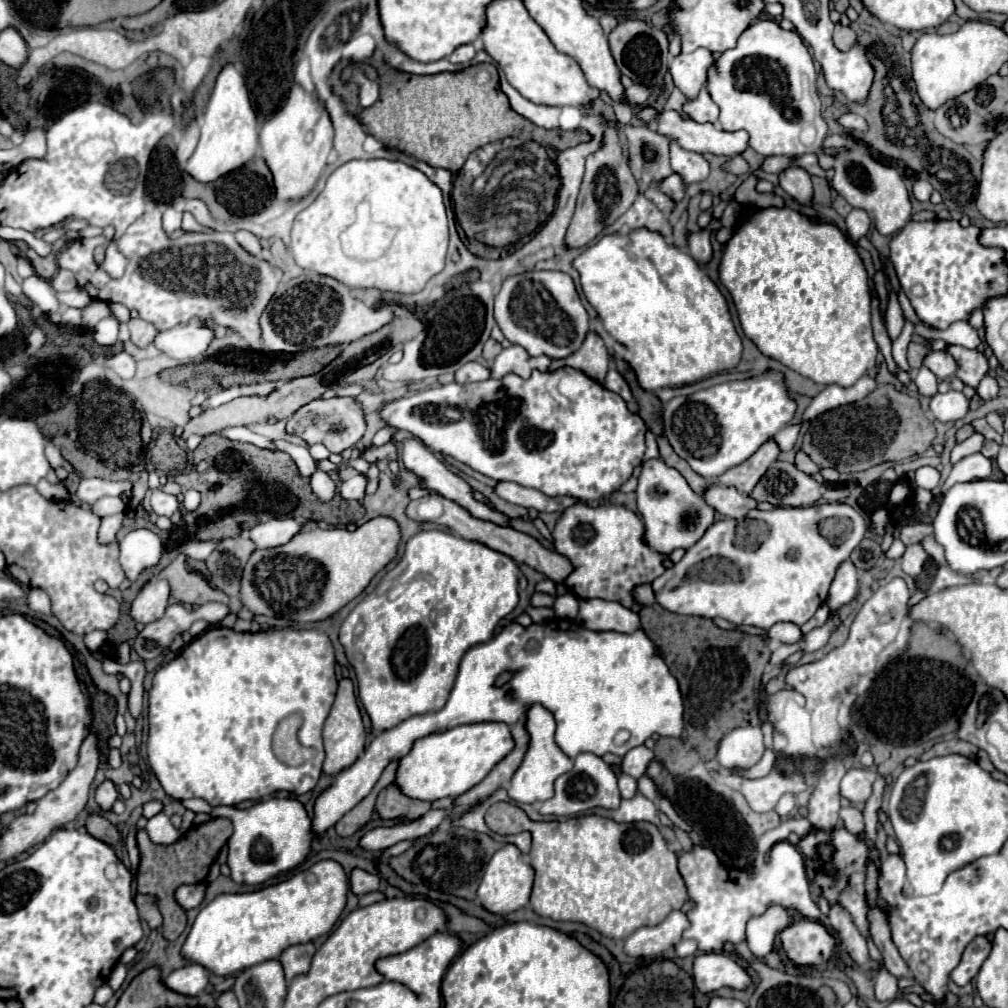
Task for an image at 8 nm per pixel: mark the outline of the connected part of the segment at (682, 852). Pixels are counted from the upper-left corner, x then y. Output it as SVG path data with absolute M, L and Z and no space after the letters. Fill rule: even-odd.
M789 841L775 843L765 861L755 861L753 867L745 871L725 869L719 857L701 845L693 845L691 849L677 849L677 861L689 901L695 903L695 907L687 911L689 929L683 931L683 939L697 941L697 951L701 953L721 953L725 943L737 945L745 941L747 921L751 917L763 915L771 905L779 905L787 911L795 909L805 919L821 921L821 911L809 893L803 855Z

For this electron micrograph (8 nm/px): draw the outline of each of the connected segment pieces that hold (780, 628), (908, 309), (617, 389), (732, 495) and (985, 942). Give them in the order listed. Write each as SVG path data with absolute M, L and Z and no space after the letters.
M777 623L767 631L767 635L773 641L781 641L781 643L797 643L803 637L799 625L795 623Z
M901 289L897 291L897 301L899 301L899 305L901 305L905 317L907 317L911 323L921 323L921 321L917 319L917 315L915 315L915 311L913 311L913 307L911 307L911 303L909 303L909 299L907 299L907 295L905 295Z
M611 367L611 369L607 371L607 377L605 377L605 387L607 387L609 391L613 391L613 393L621 395L627 403L631 403L631 401L633 401L633 395L631 395L631 389L629 389L627 381L619 375L619 371L617 371L615 367Z
M711 485L711 489L707 489L703 497L719 513L723 513L725 517L733 517L733 519L745 517L747 511L757 507L757 501L753 497L743 495L737 489L731 489L725 485Z
M975 937L963 951L959 965L951 971L951 981L955 981L957 985L971 983L971 979L979 973L989 953L991 953L991 941L987 937Z

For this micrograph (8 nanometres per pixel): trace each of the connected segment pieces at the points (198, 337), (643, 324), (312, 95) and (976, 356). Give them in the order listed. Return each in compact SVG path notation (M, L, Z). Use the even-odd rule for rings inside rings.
M199 319L191 321L191 325L179 325L175 329L163 331L153 339L153 347L163 351L173 359L197 359L207 351L213 333L211 327L203 327Z
M633 229L627 235L605 235L575 257L571 265L579 271L583 295L597 311L605 331L633 353L631 357L623 357L637 373L643 389L657 391L661 387L691 385L717 371L733 369L739 363L743 347L731 321L725 297L689 253L683 253L675 245L667 245L659 233ZM641 253L649 253L649 257L637 259Z
M295 83L289 91L287 103L263 123L259 131L259 143L261 155L273 173L275 195L279 199L305 197L315 187L333 149L333 123L325 103L315 91L305 91Z
M951 345L949 353L955 357L959 369L957 369L957 377L969 385L969 383L977 383L977 377L985 377L987 373L987 359L975 351L975 349L965 349L959 345Z

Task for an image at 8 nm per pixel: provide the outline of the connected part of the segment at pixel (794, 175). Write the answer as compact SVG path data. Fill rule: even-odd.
M787 169L779 173L779 183L787 195L791 195L799 205L807 205L813 199L811 177L803 169Z

